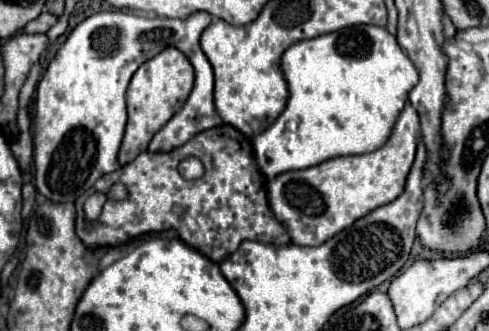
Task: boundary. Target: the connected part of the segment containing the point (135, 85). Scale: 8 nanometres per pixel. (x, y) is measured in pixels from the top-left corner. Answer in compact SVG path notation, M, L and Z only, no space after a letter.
M166 48L152 60L144 62L136 74L132 76L126 92L126 102L128 102L128 126L124 132L122 148L118 154L120 164L128 164L144 152L152 140L152 136L182 108L186 102L190 90L194 86L194 68L190 60L178 50L178 48Z

